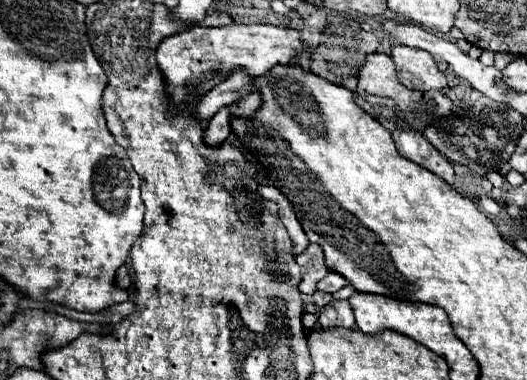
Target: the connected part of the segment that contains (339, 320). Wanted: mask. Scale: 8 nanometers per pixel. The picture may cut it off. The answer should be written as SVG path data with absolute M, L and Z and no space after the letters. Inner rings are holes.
M333 301L331 305L323 307L319 313L319 325L323 329L331 329L331 327L357 329L349 301Z

